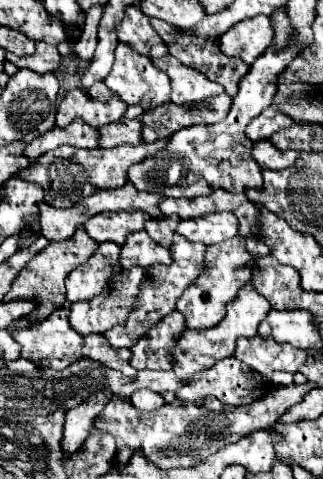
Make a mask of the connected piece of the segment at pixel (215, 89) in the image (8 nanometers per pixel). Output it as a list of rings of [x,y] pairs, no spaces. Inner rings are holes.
[[[171,54],[163,58],[151,58],[153,66],[169,74],[171,80],[171,102],[181,104],[181,102],[201,102],[201,98],[209,98],[213,94],[221,94],[221,86],[217,82],[209,82],[199,70],[193,70],[185,64],[181,64],[177,58]]]

